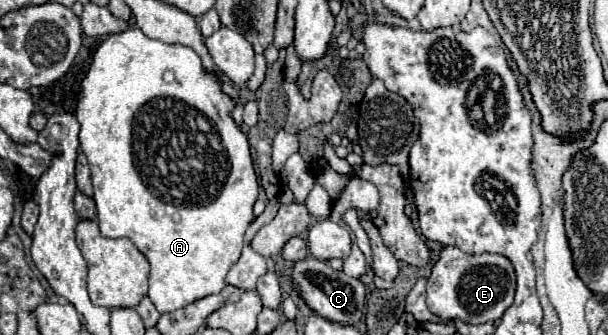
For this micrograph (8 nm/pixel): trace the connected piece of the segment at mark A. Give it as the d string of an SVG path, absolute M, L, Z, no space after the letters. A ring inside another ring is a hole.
M129 28L121 34L111 34L93 54L91 68L87 76L81 82L81 92L83 98L79 100L75 108L75 116L81 124L79 132L79 144L81 150L85 152L91 168L91 180L93 180L93 200L97 204L97 222L99 230L105 238L129 238L137 250L149 260L151 264L151 276L149 276L149 300L157 306L161 314L165 312L175 312L179 308L185 308L187 304L201 300L209 294L217 294L225 286L225 276L233 262L241 256L243 248L243 234L247 226L253 222L253 204L259 194L259 184L249 152L249 142L247 134L229 118L229 112L233 110L231 98L225 98L221 94L221 84L213 74L205 74L201 70L201 58L187 46L171 46L161 40L151 40L147 38L139 28Z

